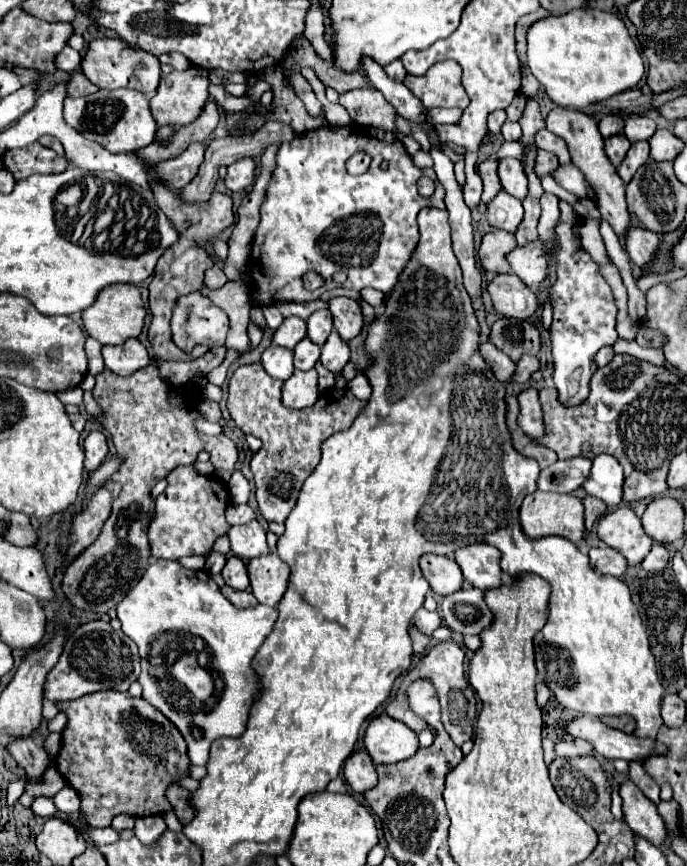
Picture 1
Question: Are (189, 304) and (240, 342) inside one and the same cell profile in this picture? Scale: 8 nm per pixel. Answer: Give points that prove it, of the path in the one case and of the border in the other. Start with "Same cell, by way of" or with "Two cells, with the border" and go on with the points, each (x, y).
Two cells, with the border (201, 292), (202, 295), (209, 297), (228, 315), (229, 331), (225, 345)

